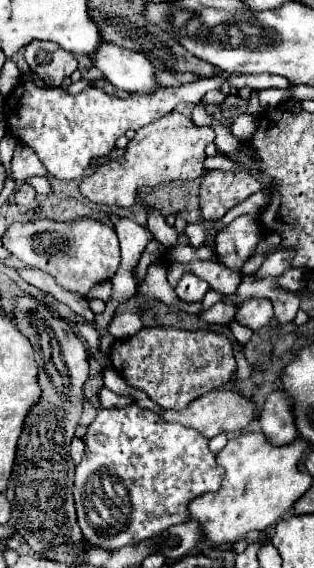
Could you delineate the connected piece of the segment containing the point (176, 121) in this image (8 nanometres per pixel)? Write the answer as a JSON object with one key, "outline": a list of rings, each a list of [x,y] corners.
{"outline":[[[182,113],[166,115],[164,119],[150,123],[136,131],[134,139],[128,143],[128,149],[122,159],[102,163],[92,177],[84,177],[80,183],[80,193],[104,205],[130,207],[136,197],[136,187],[142,185],[160,185],[164,181],[190,181],[198,179],[204,173],[204,147],[214,141],[212,127],[198,127],[192,119]]]}

